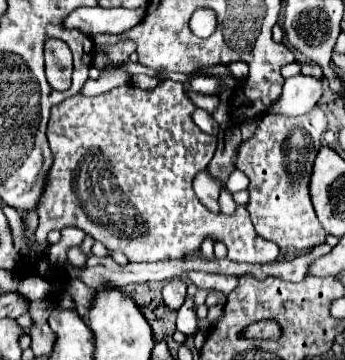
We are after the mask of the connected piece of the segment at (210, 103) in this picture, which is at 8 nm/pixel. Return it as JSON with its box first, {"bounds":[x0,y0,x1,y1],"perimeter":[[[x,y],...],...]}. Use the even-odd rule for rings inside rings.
{"bounds":[184,80,218,112],"perimeter":[[[190,80],[184,82],[184,92],[188,94],[188,98],[192,98],[192,104],[196,104],[196,108],[202,108],[206,112],[214,112],[218,106],[218,96],[200,96],[190,88]]]}

